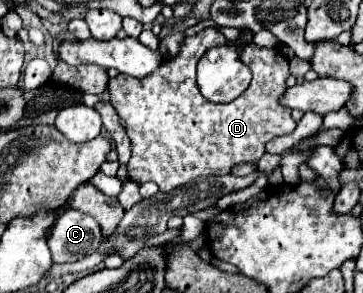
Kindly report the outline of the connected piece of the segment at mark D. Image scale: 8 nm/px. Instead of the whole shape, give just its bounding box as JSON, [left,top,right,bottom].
[108,27,296,191]

